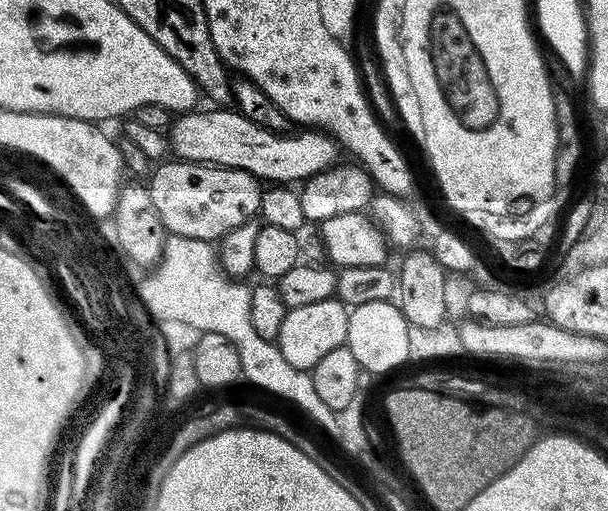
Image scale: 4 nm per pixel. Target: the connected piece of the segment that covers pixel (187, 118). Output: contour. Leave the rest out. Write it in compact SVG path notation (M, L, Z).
M215 107L212 112L200 111L181 113L168 129L169 151L179 160L239 168L262 182L305 182L325 168L335 167L334 159L340 153L334 137L321 130L302 130L299 136L292 136L261 128L237 110Z

